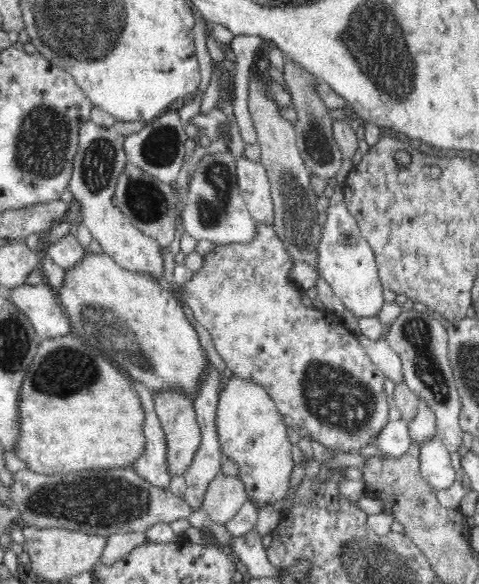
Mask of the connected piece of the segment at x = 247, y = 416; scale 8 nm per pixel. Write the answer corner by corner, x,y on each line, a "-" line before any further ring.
233,374
219,393
216,427
224,458
237,463
238,478
242,480
248,500
260,508
282,501
289,488
290,473
294,467
286,429
289,422
276,409
268,392
254,380

